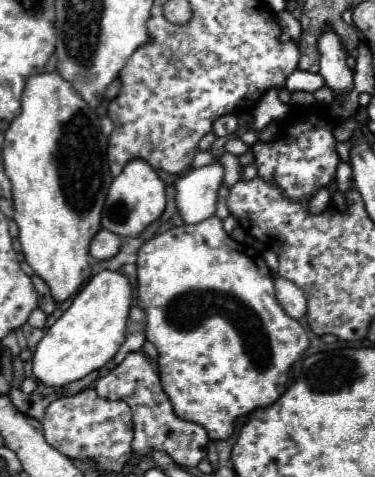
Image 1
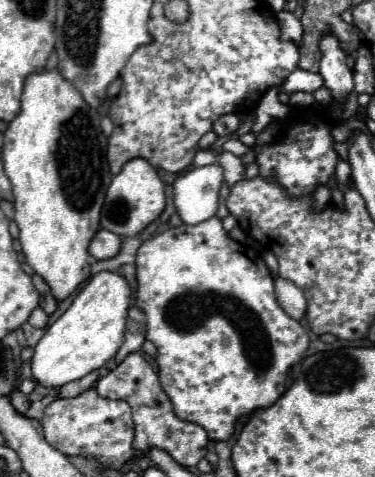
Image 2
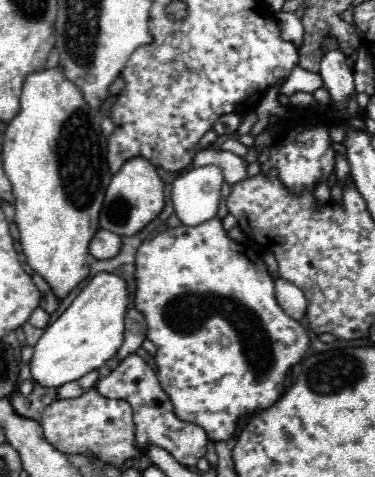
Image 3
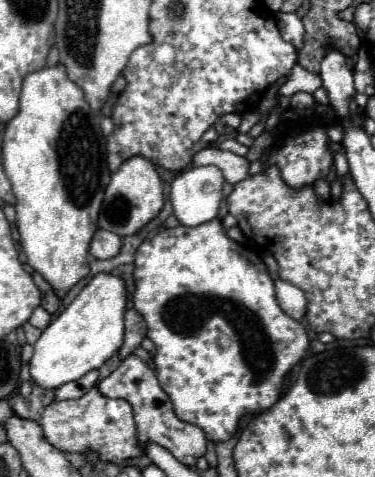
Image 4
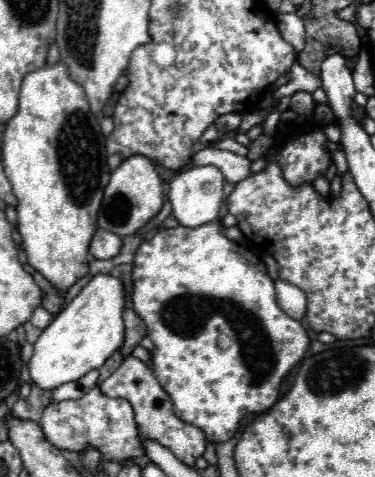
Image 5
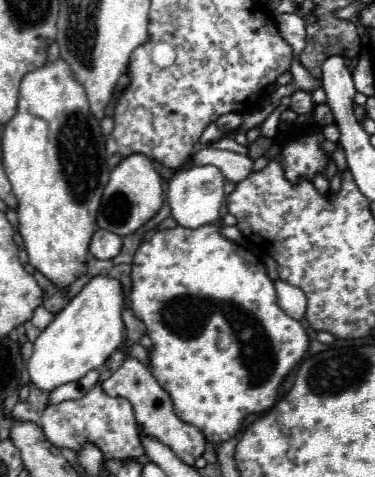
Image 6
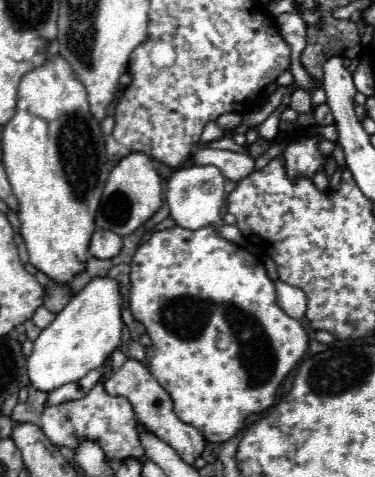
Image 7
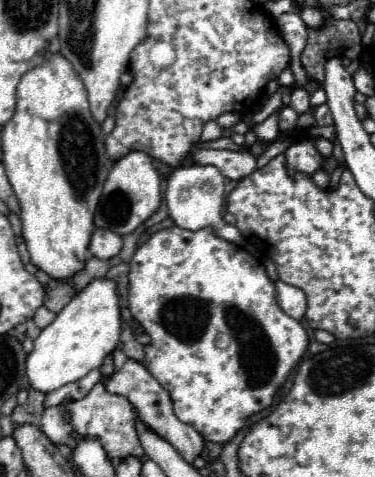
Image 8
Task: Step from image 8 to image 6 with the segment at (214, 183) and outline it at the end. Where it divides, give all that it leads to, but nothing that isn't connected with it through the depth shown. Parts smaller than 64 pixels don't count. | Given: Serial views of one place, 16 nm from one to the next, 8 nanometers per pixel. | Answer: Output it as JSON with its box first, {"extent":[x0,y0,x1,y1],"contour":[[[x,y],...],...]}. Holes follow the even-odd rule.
{"extent":[166,166,244,244],"contour":[[[188,166],[180,168],[174,172],[174,176],[168,182],[168,192],[166,192],[172,218],[184,226],[184,228],[200,228],[206,224],[216,224],[220,228],[220,234],[236,244],[244,244],[244,236],[236,226],[224,226],[220,218],[220,206],[224,202],[224,176],[216,166]]]}

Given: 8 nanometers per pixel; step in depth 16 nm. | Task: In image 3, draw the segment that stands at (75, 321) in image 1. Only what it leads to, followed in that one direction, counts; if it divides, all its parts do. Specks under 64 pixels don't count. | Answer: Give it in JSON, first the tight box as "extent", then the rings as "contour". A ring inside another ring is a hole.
{"extent":[30,272,128,388],"contour":[[[110,272],[96,274],[36,342],[34,356],[30,360],[32,380],[44,388],[60,388],[62,384],[78,380],[90,370],[100,368],[124,342],[126,308],[128,288],[124,278]]]}

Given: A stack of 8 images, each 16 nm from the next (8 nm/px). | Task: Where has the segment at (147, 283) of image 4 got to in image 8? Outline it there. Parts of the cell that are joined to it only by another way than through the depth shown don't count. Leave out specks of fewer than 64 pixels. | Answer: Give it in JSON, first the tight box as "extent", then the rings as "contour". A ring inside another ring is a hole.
{"extent":[128,228,308,444],"contour":[[[164,228],[156,234],[152,234],[148,238],[148,242],[144,242],[136,254],[130,260],[130,274],[128,274],[128,308],[134,316],[134,320],[138,320],[144,328],[144,332],[150,336],[150,344],[144,346],[144,366],[146,370],[162,384],[162,388],[170,394],[172,402],[174,402],[174,414],[184,422],[194,426],[204,440],[208,442],[218,442],[224,444],[228,440],[232,440],[236,436],[238,430],[242,430],[248,422],[248,418],[264,408],[268,408],[278,392],[278,388],[286,382],[288,374],[292,372],[292,368],[300,362],[300,358],[304,356],[304,352],[308,350],[308,334],[302,328],[302,324],[294,318],[290,318],[288,314],[284,314],[284,310],[278,306],[276,302],[276,290],[274,290],[274,282],[266,276],[264,266],[250,256],[246,250],[228,244],[226,240],[220,240],[214,232],[208,232],[208,228],[204,228],[204,232],[188,232],[182,228]]]}

